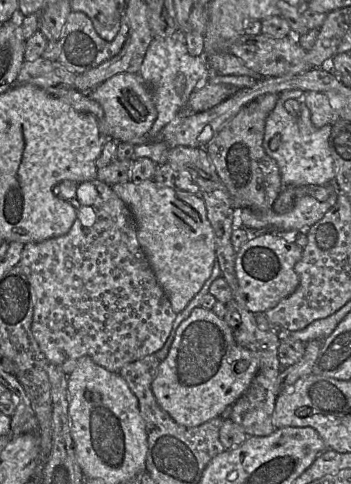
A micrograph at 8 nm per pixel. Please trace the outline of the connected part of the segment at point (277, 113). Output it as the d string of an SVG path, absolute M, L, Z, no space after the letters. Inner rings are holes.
M301 90L280 93L274 109L267 116L265 122L262 145L267 155L276 161L283 187L327 185L335 180L334 160L328 146L332 125L316 128L312 124L310 110L304 102L303 95L304 92ZM289 99L298 101L300 106L298 117L290 115L284 108L284 103ZM277 134L281 135L281 143L276 150L271 150L270 140Z

